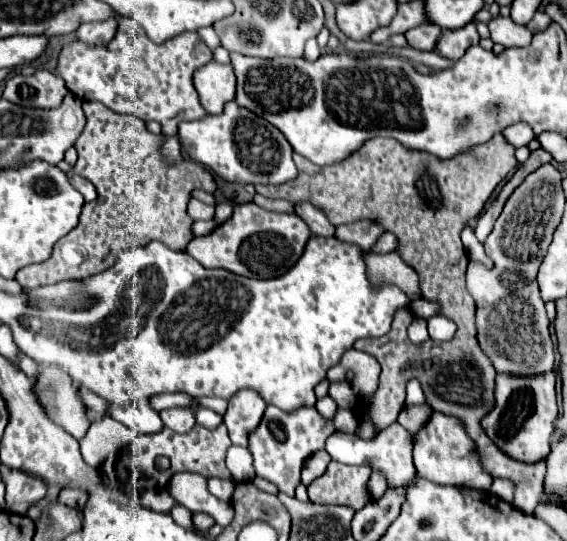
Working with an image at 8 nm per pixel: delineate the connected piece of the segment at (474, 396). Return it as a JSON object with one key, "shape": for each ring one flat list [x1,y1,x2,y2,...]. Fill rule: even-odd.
{"shape":[[497,134,485,144,473,148,473,152,463,152,453,160,437,160,437,156,429,156,427,152,413,152,397,144,393,138,373,138,365,142,359,152,347,156,341,164,321,168,299,154,293,154,293,160,299,170,295,180,279,186,257,184,255,190,271,200,309,200,315,206,321,206,335,226,361,218,381,222,397,236,397,252,417,270,423,298,439,303,439,314,449,316,457,324,457,334,451,342,427,340,413,346,407,336,407,326,412,322,412,315,399,308,394,314,391,330,385,336,357,340,355,348,371,354,381,364,379,388,373,396,367,398,365,404,359,406,359,418,369,416,375,432,381,432,393,424,405,404,407,374,413,374,413,378,421,380,427,404,433,410,457,416,465,422,469,436,475,440,477,450,481,452,485,470,489,470,493,478,509,478,517,484,513,506,533,514,541,498,545,460,539,460,537,464,513,460,511,456,505,456,505,452,501,452,481,428,483,416,493,410,497,372,493,362,481,352,477,344,475,300,465,288,465,268,469,260,461,242,461,230,467,226,467,222,481,214,497,184,505,180,513,168,517,168,515,146,507,144,505,138]]}

